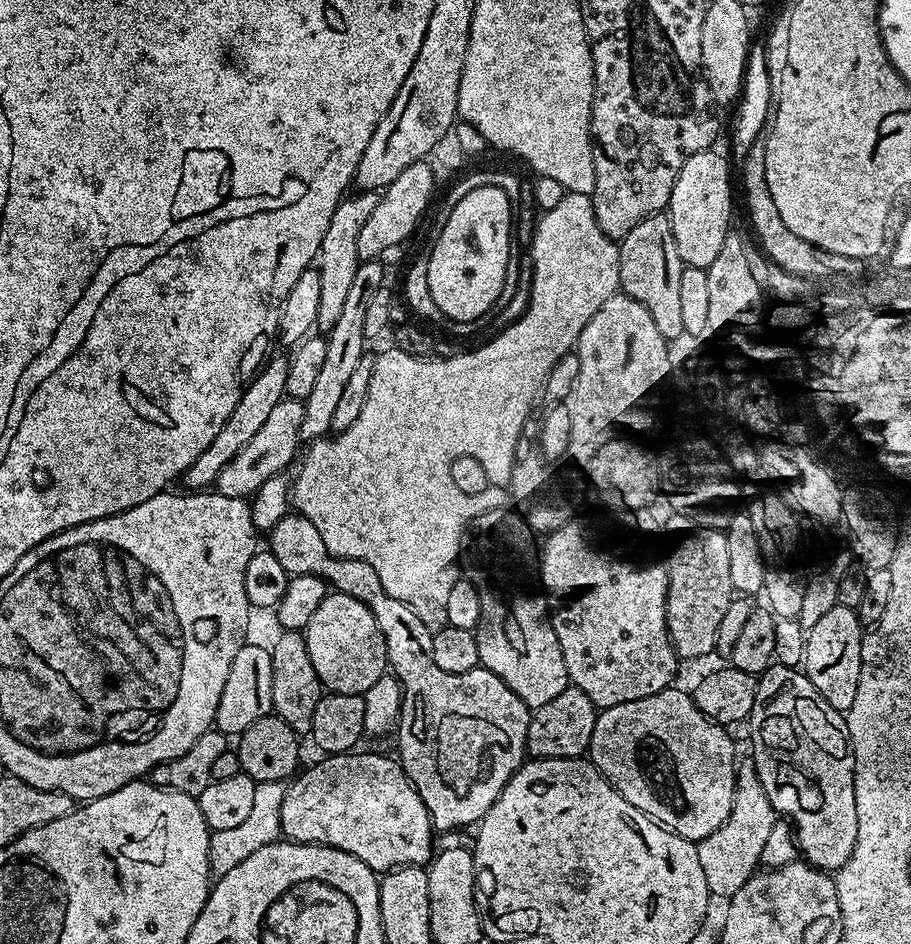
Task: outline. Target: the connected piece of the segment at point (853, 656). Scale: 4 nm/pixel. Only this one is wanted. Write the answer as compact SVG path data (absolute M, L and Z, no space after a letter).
M835 604L819 622L807 629L804 640L804 664L802 671L808 681L834 706L834 710L847 713L854 706L854 694L858 694L858 674L862 670L862 642L865 625L860 622L859 611L850 606Z

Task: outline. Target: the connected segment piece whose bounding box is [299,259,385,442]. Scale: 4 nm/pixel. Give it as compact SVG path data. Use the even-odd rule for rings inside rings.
M379 259L366 260L358 266L346 302L342 306L342 314L338 317L338 323L334 325L334 330L326 333L326 359L320 368L317 380L314 381L314 387L303 400L305 414L303 415L299 437L301 441L319 440L327 437L333 431L332 423L334 422L336 405L342 399L348 379L353 376L354 369L358 367L358 362L362 362L362 358L366 354L366 348L364 348L366 337L362 325L366 319L368 304L385 283L384 268L380 263Z

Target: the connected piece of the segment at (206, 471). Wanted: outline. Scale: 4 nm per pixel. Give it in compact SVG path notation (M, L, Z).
M274 356L248 381L248 385L244 387L242 398L238 398L238 406L234 406L234 411L231 412L230 418L226 418L222 430L218 430L218 435L215 436L214 442L210 442L210 446L206 446L206 450L202 450L202 454L198 454L196 461L186 469L182 477L182 483L188 487L185 489L211 489L215 485L222 468L265 425L266 418L272 413L274 406L278 405L280 400L285 399L286 374L288 373L289 361L287 359L283 360L280 356Z

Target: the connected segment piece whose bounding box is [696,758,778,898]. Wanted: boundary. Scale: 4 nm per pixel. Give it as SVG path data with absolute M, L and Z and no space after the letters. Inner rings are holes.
M743 759L737 765L734 806L730 818L713 834L697 841L698 862L706 877L709 893L731 898L750 879L761 865L762 849L766 844L772 826L778 819L773 804L766 798L761 779L751 759Z

